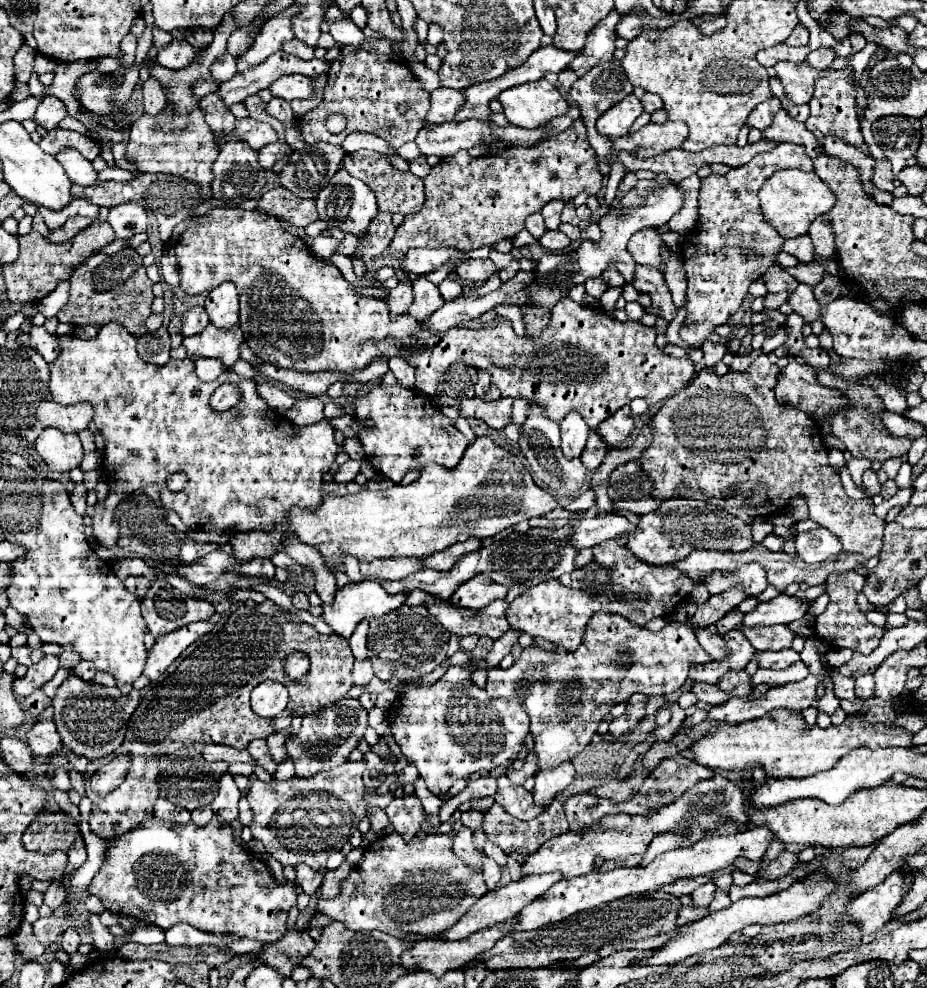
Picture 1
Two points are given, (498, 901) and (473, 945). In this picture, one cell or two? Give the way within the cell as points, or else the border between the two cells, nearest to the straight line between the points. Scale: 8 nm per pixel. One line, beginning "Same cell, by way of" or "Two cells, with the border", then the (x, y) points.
Two cells, with the border (439, 936), (447, 938), (448, 940), (461, 940), (467, 938), (468, 936), (471, 936), (474, 932), (479, 932), (494, 927), (499, 923), (515, 920)

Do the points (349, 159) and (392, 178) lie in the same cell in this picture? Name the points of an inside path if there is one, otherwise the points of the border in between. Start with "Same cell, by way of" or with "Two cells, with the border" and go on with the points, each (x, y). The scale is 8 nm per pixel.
Same cell, by way of (355, 172), (380, 182)

